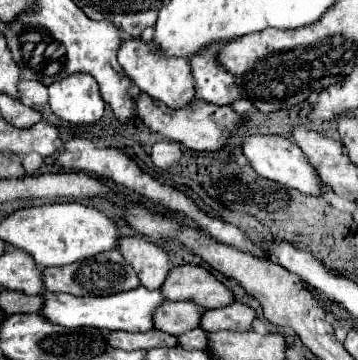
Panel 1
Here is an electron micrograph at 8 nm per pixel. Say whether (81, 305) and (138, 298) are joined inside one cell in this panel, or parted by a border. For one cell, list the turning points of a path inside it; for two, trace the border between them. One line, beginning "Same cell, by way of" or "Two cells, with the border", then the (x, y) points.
Same cell, by way of (108, 307)

